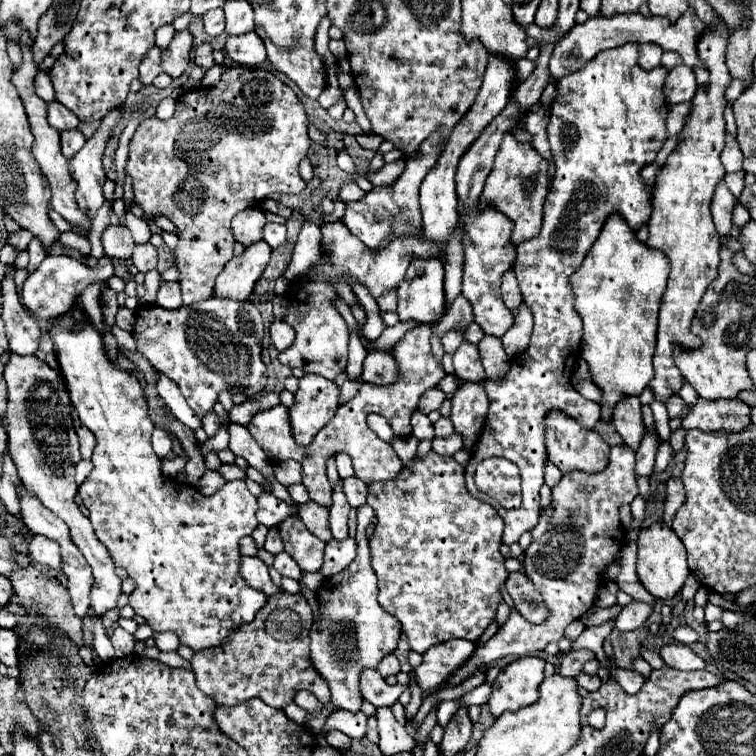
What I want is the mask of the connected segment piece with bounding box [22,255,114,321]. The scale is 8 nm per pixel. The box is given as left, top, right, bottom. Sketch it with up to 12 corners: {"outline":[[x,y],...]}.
{"outline":[[48,255],[22,287],[24,307],[56,319],[114,265],[102,255],[96,269],[68,255]]}

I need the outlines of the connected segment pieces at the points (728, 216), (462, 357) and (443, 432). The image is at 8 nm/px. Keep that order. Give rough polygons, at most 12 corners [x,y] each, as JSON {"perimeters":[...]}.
{"perimeters":[[[724,181],[712,197],[712,219],[720,237],[730,235],[734,201]],[[464,341],[454,353],[454,373],[482,383],[486,371],[478,347]],[[448,417],[434,423],[436,437],[448,437],[454,433]]]}

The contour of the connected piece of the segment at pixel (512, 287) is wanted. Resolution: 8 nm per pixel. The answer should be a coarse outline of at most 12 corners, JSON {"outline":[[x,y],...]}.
{"outline":[[512,269],[502,275],[502,299],[508,309],[522,303]]}

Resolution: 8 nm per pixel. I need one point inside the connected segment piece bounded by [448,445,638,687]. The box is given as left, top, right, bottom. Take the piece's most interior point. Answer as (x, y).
(578, 535)

